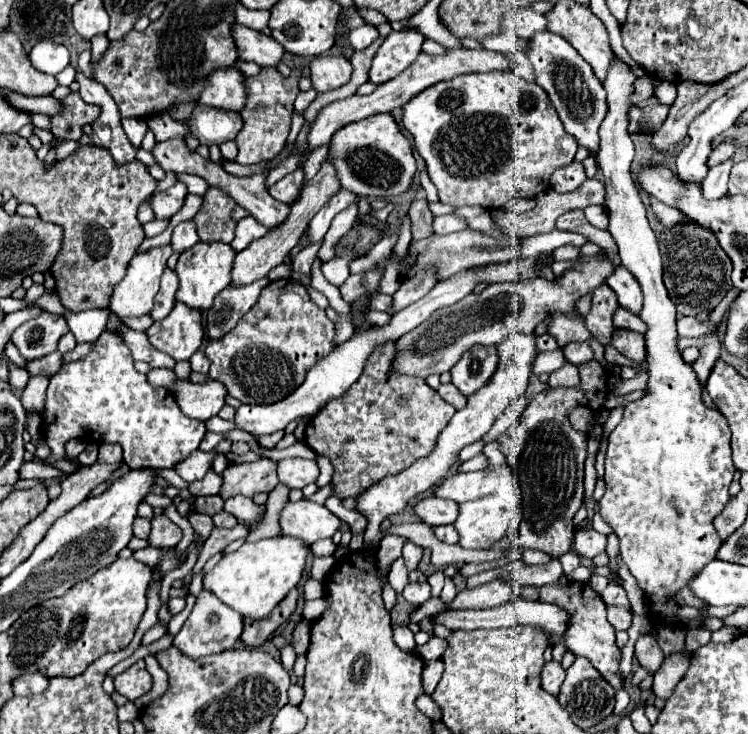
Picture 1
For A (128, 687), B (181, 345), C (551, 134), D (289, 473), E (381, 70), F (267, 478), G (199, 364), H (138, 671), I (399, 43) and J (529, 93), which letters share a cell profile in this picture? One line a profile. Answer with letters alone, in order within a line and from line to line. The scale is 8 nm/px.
A H
B
C J
D
E I
F
G

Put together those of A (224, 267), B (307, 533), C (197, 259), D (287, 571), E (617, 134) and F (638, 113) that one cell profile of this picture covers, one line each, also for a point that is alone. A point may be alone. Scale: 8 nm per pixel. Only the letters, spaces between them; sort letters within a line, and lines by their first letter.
A C
B
D
E
F

